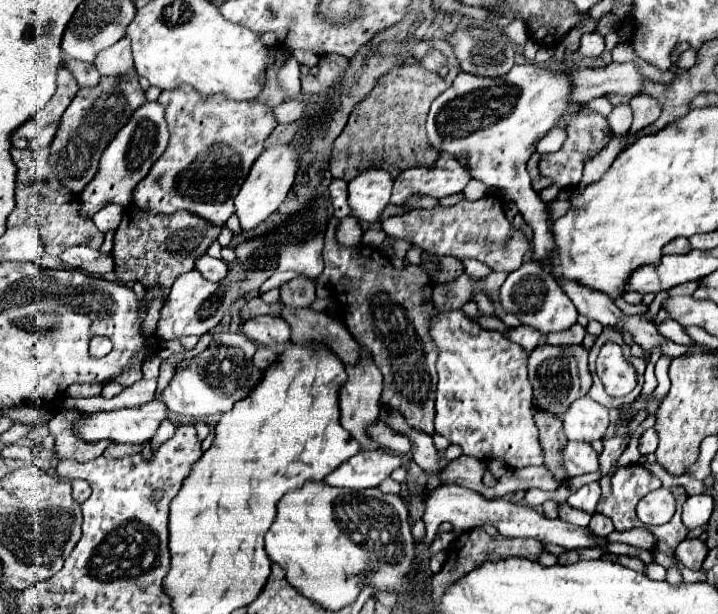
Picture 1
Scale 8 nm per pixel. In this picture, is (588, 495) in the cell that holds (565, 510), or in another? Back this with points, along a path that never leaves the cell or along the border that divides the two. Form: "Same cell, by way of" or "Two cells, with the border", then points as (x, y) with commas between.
Two cells, with the border (566, 503), (569, 504), (569, 506), (572, 506), (573, 508), (583, 510), (583, 512), (588, 512), (592, 515)

